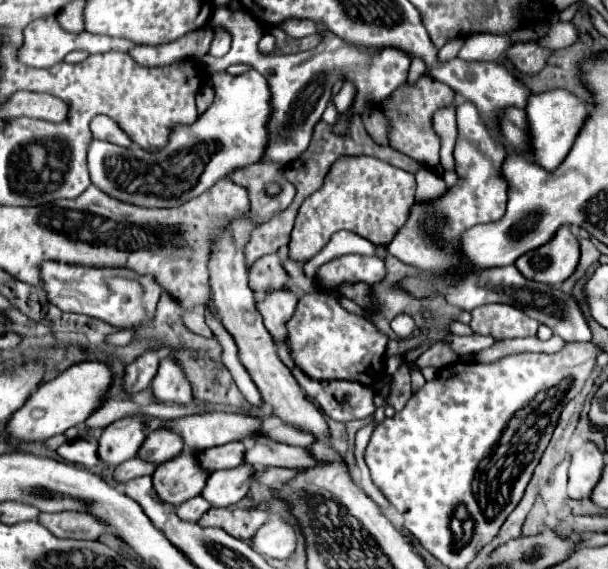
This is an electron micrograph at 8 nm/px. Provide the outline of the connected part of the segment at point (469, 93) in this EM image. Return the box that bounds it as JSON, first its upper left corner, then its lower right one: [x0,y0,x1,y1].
[430,58,530,132]

